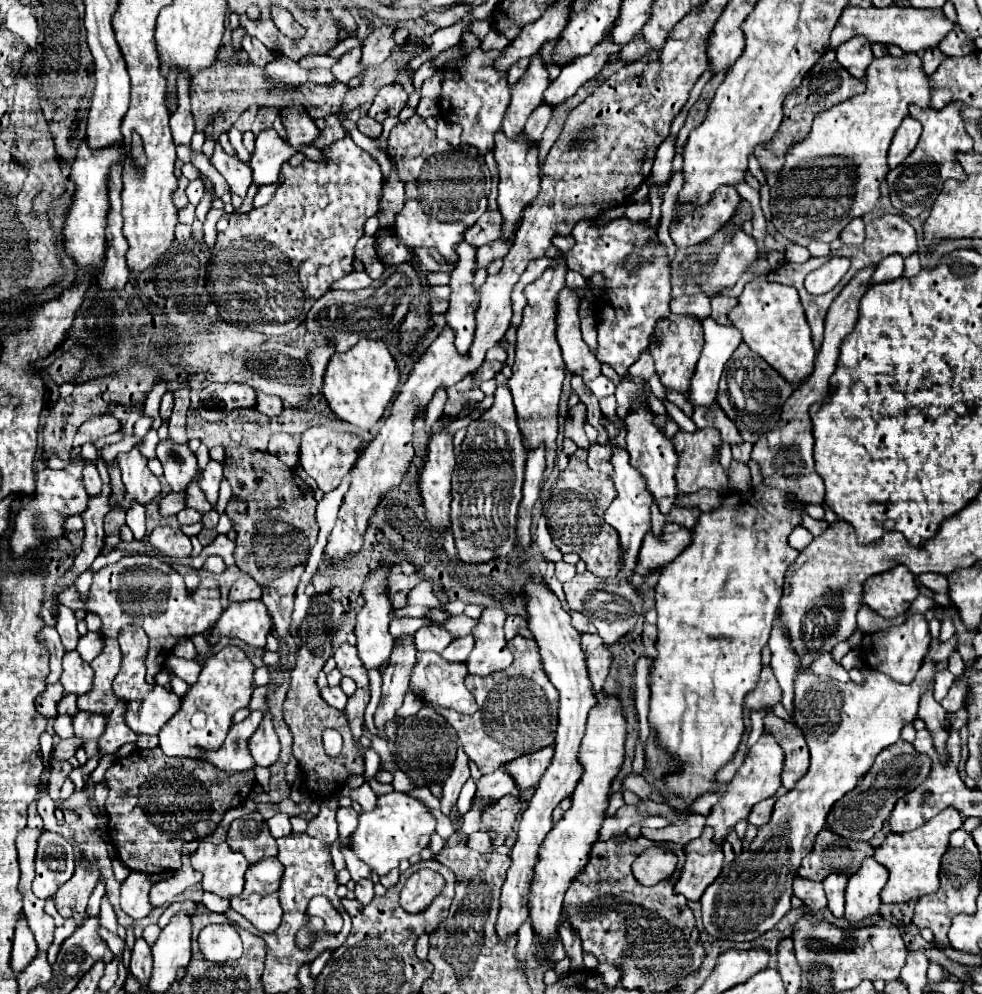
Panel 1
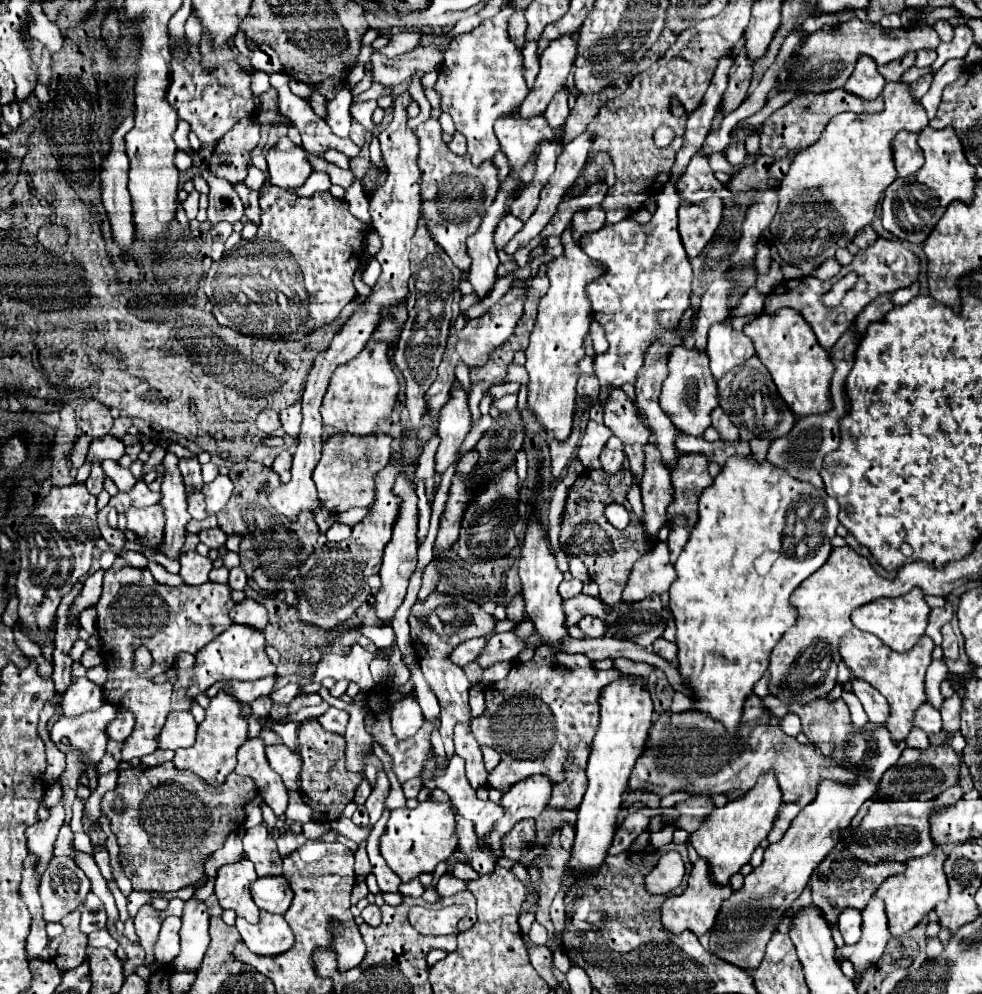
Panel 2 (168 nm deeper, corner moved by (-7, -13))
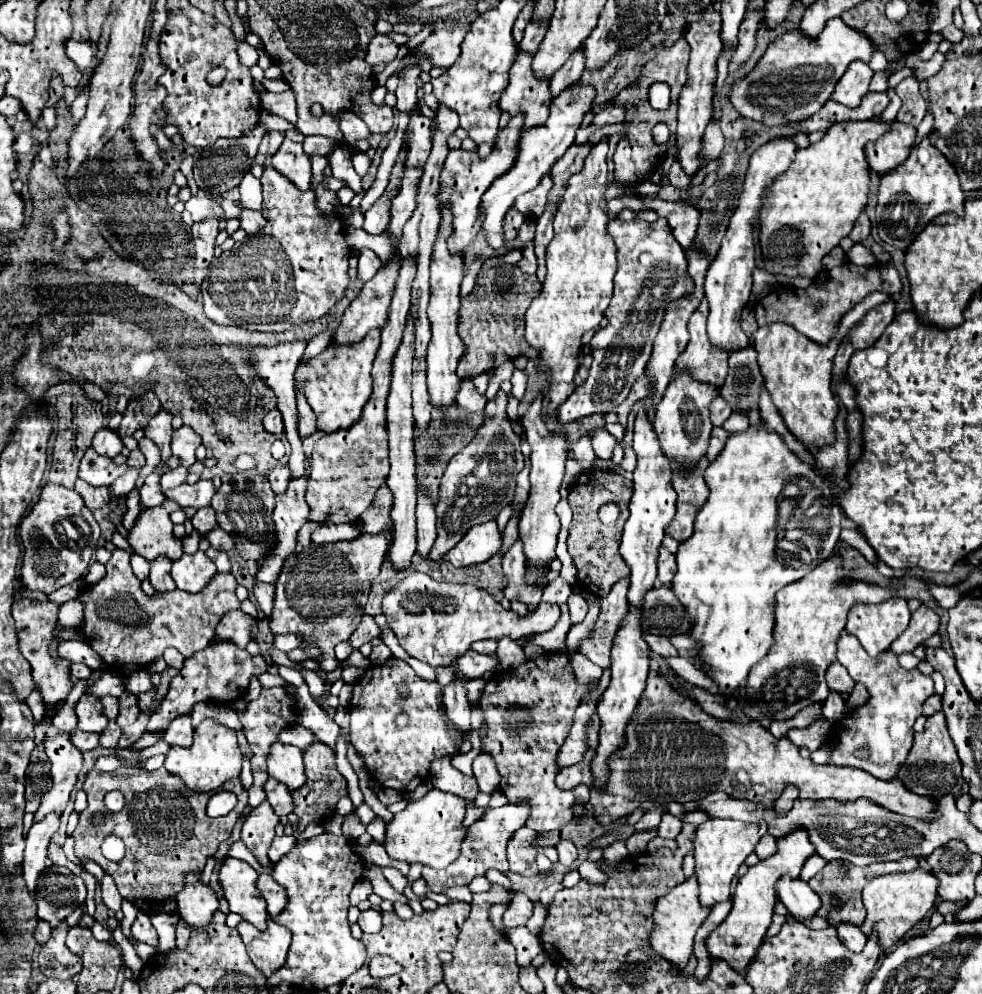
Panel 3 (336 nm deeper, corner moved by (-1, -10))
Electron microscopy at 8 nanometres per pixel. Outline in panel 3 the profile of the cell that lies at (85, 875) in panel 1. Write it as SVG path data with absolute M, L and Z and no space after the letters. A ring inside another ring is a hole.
M60 922L54 930L52 930L52 938L40 946L40 954L38 954L38 962L40 962L40 970L44 976L52 976L52 978L72 978L82 970L82 960L80 956L72 954L66 946L66 934L68 934L70 926L64 922Z

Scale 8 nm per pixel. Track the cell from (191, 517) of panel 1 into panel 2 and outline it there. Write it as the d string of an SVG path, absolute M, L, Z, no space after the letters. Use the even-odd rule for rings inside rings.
M204 529L204 531L198 533L198 537L210 549L220 549L220 547L226 545L226 535L224 535L222 529Z

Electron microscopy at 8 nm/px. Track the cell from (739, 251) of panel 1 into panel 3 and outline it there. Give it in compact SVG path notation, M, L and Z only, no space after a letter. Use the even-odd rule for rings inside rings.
M704 298L688 322L690 342L678 356L676 368L680 370L688 368L696 380L710 382L720 388L728 372L728 356L726 352L710 346L710 340L706 336L706 318L708 318L708 302Z

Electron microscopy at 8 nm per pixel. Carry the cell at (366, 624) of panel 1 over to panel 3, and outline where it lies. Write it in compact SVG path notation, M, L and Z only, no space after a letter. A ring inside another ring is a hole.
M408 318L402 344L392 362L392 386L386 406L386 428L390 440L390 474L388 474L388 488L394 496L390 518L392 518L392 542L388 548L388 560L392 562L394 572L402 572L412 564L412 556L416 552L416 450L414 450L414 418L412 418L412 358L414 358L414 326L412 318Z

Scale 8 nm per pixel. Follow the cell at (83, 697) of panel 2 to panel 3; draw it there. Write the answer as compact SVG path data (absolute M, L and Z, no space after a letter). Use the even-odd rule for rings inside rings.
M84 694L76 708L76 718L78 718L78 730L84 730L84 732L104 732L106 726L108 726L108 720L102 716L102 704L98 698L90 696L90 694Z

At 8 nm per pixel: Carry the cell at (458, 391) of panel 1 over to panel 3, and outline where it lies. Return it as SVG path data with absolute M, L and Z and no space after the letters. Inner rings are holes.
M512 264L498 266L476 282L458 312L458 334L466 346L466 354L458 362L458 374L484 374L522 352L536 352L538 356L538 350L524 340L524 312L540 294L540 286L536 274L522 274Z

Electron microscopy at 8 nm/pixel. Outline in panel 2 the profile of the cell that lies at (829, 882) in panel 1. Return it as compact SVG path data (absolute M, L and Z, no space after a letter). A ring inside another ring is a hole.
M846 909L844 913L840 913L838 929L840 929L846 945L858 943L860 941L860 935L862 935L862 915L860 915L860 911Z

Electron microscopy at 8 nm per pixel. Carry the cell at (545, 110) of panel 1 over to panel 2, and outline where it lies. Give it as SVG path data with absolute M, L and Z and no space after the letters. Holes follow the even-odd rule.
M564 87L564 89L560 89L560 91L552 97L552 101L550 101L550 105L546 107L544 115L546 115L548 125L552 125L554 129L560 129L560 127L564 125L568 113L570 113L570 109L568 109L568 89Z

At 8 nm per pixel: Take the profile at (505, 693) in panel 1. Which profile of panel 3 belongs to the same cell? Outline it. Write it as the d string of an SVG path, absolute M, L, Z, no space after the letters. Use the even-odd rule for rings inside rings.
M544 652L534 660L526 660L518 668L496 672L488 680L480 698L482 710L510 710L516 706L524 708L512 710L500 720L496 718L496 724L492 724L486 738L482 740L482 750L494 756L500 772L500 790L506 794L506 798L510 802L518 802L522 798L530 802L532 814L526 826L540 834L552 832L570 822L576 802L590 802L588 786L560 790L554 778L558 774L558 754L572 728L574 712L582 698L594 688L598 688L598 682L580 684L574 678L574 670L566 654Z

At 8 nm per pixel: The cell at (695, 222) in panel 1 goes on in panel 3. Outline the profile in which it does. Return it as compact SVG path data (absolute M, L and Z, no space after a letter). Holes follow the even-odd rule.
M644 196L646 208L656 210L658 216L664 216L676 236L676 240L682 244L684 250L690 248L690 242L694 242L698 220L700 220L700 208L686 204L686 202L664 202L656 196Z

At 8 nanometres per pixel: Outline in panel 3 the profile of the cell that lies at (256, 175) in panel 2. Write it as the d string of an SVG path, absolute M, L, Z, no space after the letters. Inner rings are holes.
M246 172L244 178L242 178L242 184L238 188L240 188L240 202L242 202L242 206L260 210L260 204L262 204L262 184L260 184L258 178L252 176L250 172Z

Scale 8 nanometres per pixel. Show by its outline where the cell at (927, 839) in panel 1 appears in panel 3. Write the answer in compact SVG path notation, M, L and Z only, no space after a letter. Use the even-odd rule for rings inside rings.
M924 868L906 874L884 874L870 880L862 890L862 900L868 910L866 920L860 926L862 932L870 934L872 928L878 930L880 946L886 950L892 948L936 904L936 890L938 890L938 878Z

